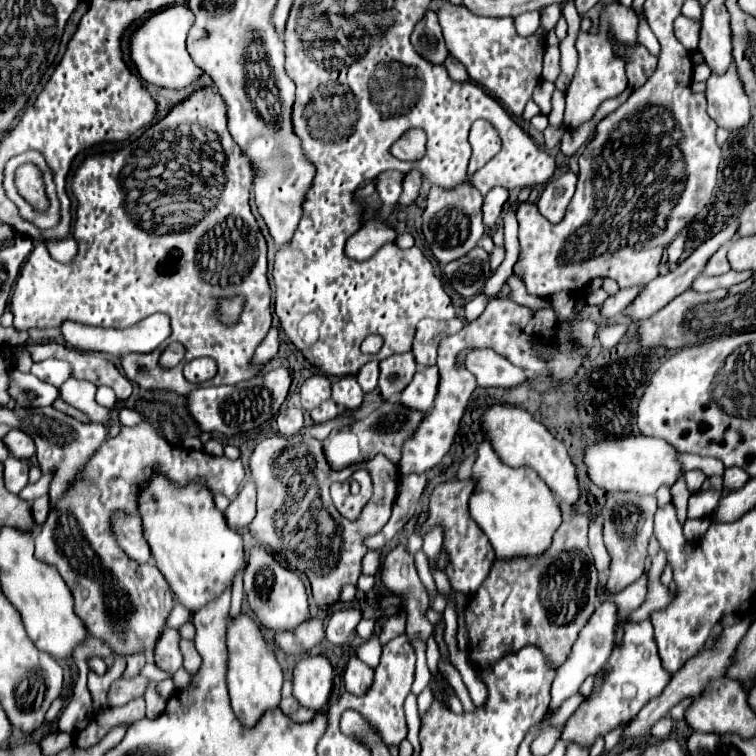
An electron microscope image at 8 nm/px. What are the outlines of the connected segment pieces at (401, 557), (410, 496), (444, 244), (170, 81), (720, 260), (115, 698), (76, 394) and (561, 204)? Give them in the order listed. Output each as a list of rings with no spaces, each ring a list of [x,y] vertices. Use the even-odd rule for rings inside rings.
[[[397,546],[393,552],[385,556],[381,568],[381,580],[391,592],[403,594],[403,608],[407,610],[409,642],[415,636],[419,636],[421,642],[427,642],[427,638],[433,632],[433,624],[429,624],[423,618],[423,610],[429,606],[429,596],[417,576],[417,570],[413,566],[413,556],[405,552],[405,546]]]
[[[409,474],[409,476],[401,478],[399,492],[397,492],[397,498],[393,504],[393,516],[389,518],[387,526],[381,532],[377,532],[375,536],[369,536],[365,540],[367,548],[371,548],[371,550],[383,548],[413,518],[413,514],[417,512],[417,504],[419,504],[419,496],[421,496],[423,488],[425,488],[425,478],[421,478],[417,474]]]
[[[461,184],[453,190],[445,190],[441,186],[433,186],[427,196],[427,208],[423,212],[423,236],[433,250],[433,256],[441,264],[449,264],[461,256],[465,256],[471,248],[477,246],[477,240],[483,236],[485,228],[481,222],[481,204],[483,196],[471,186]]]
[[[177,4],[155,12],[131,32],[129,58],[141,80],[163,88],[185,88],[203,74],[193,64],[189,52],[185,50],[185,38],[191,24],[193,24],[193,12],[185,4]]]
[[[721,246],[721,248],[711,256],[711,260],[707,262],[703,274],[707,274],[707,276],[719,276],[719,274],[725,274],[725,272],[729,272],[729,270],[731,270],[731,266],[729,266],[729,262],[727,262],[727,246]]]
[[[137,676],[137,678],[119,678],[111,684],[109,688],[109,694],[107,694],[107,700],[109,700],[109,706],[121,706],[121,704],[127,704],[129,700],[137,698],[137,696],[143,696],[143,690],[147,686],[147,680],[143,676]]]
[[[69,378],[61,388],[61,398],[71,404],[73,408],[85,412],[91,422],[103,422],[107,424],[109,420],[109,410],[99,406],[95,402],[95,386],[91,382],[85,382],[85,380],[77,380],[77,378]]]
[[[571,170],[565,172],[555,182],[549,182],[545,186],[543,194],[539,196],[539,200],[535,202],[539,208],[539,214],[545,216],[553,224],[561,222],[561,218],[565,216],[565,210],[573,198],[575,184],[577,184],[577,174]]]

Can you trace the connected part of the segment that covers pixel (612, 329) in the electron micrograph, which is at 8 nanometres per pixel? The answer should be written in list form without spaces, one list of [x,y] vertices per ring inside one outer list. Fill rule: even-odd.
[[[617,322],[613,326],[605,326],[597,334],[597,338],[599,338],[599,342],[601,342],[603,348],[613,348],[613,346],[619,344],[619,340],[625,336],[625,332],[627,332],[627,324],[625,322]]]

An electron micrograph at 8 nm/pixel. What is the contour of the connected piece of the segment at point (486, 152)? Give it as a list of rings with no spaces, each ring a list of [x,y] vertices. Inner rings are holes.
[[[477,120],[471,126],[469,142],[473,146],[473,156],[467,170],[469,174],[475,174],[501,150],[501,138],[497,138],[497,130],[493,130],[493,126],[485,120]]]

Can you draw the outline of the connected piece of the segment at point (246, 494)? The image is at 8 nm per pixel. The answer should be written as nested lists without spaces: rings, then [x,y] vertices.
[[[247,482],[241,492],[231,500],[229,508],[225,510],[227,524],[231,528],[243,528],[249,526],[249,520],[255,518],[255,500],[257,500],[257,490],[253,482]]]

